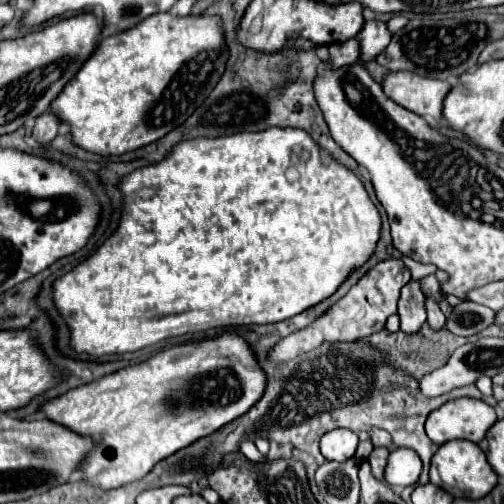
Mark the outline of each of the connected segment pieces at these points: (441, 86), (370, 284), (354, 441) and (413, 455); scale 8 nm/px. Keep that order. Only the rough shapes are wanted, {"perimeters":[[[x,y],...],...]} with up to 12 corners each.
{"perimeters":[[[410,71],[384,77],[400,107],[440,119],[450,83]],[[374,265],[312,325],[280,339],[268,359],[288,363],[322,343],[384,329],[410,271]],[[342,427],[324,433],[324,459],[342,463],[354,457],[358,435]],[[398,447],[388,457],[384,481],[416,485],[422,473],[418,453]]]}

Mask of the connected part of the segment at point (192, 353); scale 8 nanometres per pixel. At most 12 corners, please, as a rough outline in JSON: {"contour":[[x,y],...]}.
{"contour":[[238,335],[164,349],[42,403],[110,491],[244,415]]}

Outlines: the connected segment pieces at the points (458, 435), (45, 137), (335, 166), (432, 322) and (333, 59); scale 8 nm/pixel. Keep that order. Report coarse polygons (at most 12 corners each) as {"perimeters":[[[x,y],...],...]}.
{"perimeters":[[[460,397],[428,415],[436,445],[478,443],[494,423],[494,407]],[[52,113],[36,119],[32,139],[46,147],[58,133]],[[302,129],[174,145],[56,279],[70,347],[328,299],[380,239]],[[426,297],[428,325],[432,329],[444,327],[444,313],[434,297]],[[358,37],[328,47],[328,61],[340,69],[358,61]]]}

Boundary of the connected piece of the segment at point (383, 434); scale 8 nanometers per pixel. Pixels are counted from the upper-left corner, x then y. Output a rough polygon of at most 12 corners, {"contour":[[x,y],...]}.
{"contour":[[378,429],[368,431],[374,447],[388,447],[392,437],[388,431]]}

